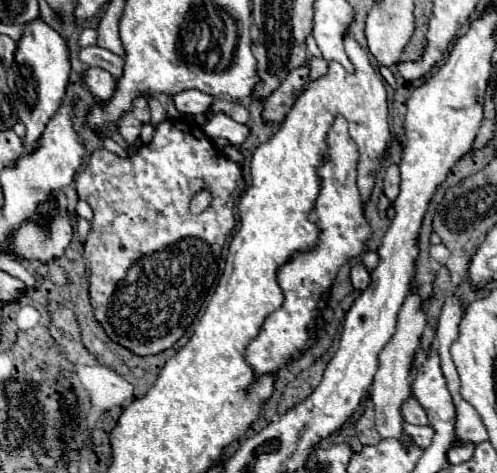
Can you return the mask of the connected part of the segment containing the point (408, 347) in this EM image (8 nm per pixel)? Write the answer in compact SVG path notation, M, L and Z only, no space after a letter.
M409 293L397 319L397 333L391 337L391 341L383 347L379 353L379 369L375 373L373 385L371 385L371 401L375 405L375 421L377 431L381 439L397 439L399 443L413 443L409 435L403 431L403 415L401 407L411 397L411 381L409 381L409 369L413 365L415 351L419 347L419 339L425 331L425 301L419 293Z

